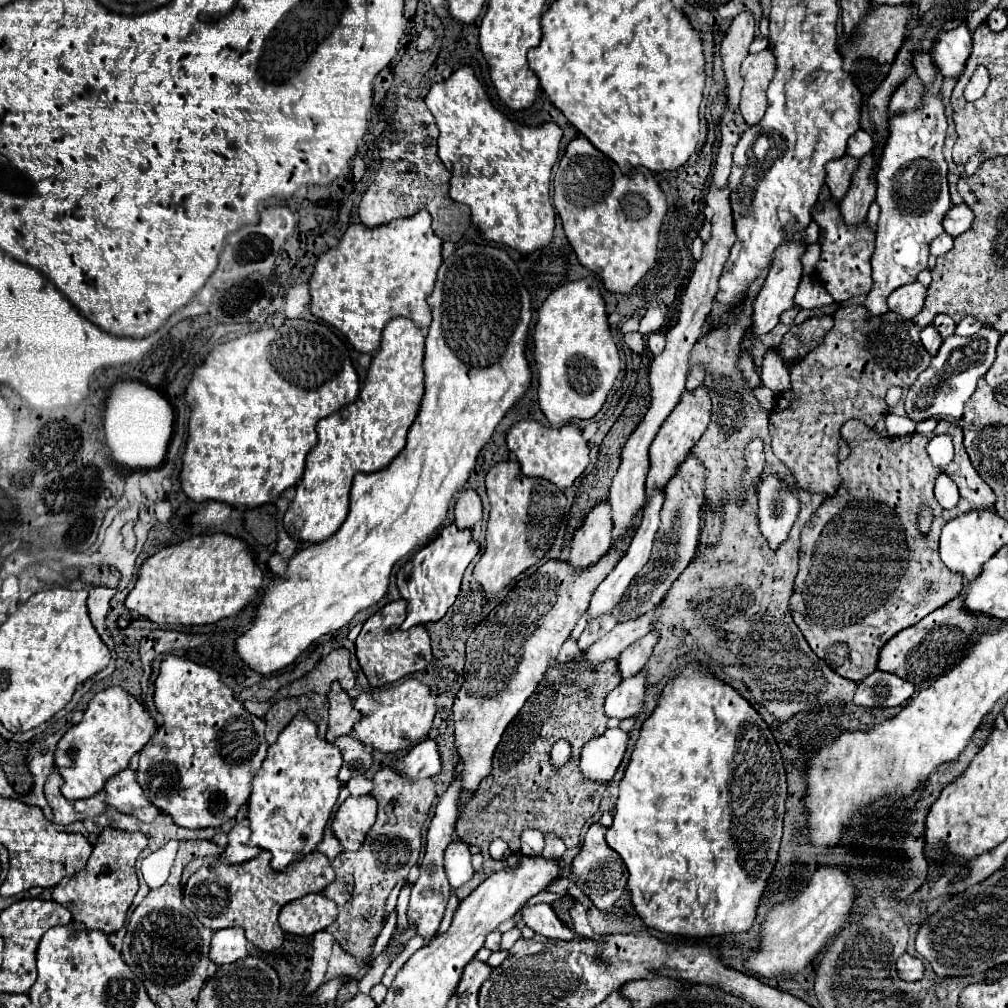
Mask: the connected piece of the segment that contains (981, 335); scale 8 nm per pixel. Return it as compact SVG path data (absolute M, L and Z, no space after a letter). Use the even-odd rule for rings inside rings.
M981 327L979 333L971 337L957 337L951 335L943 341L939 353L933 357L927 371L919 375L919 379L911 385L907 397L905 397L905 409L913 421L927 419L931 415L939 417L955 417L959 419L963 415L965 401L973 395L979 377L983 377L991 363L995 361L995 347L1001 339L1001 333L993 327Z

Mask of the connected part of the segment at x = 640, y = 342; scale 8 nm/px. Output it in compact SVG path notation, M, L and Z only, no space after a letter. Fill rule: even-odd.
M639 331L633 333L625 333L625 343L635 351L635 353L643 353L645 351L645 339Z

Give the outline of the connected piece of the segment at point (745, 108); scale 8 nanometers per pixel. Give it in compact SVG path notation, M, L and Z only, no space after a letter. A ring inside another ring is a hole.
M769 49L749 55L741 67L743 75L743 95L741 95L741 115L747 125L755 125L763 119L767 109L767 87L775 75L775 57Z

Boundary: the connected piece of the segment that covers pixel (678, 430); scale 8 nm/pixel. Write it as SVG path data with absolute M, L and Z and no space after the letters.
M699 387L693 393L689 393L689 391L683 393L679 405L675 407L675 411L671 411L671 415L667 417L667 423L663 423L659 435L655 437L655 441L651 443L651 449L649 449L651 469L649 469L647 485L645 485L649 499L651 499L651 491L655 491L655 489L663 491L663 487L667 487L667 483L671 481L671 473L675 473L679 469L679 463L683 463L683 459L691 453L691 447L705 433L705 429L709 425L709 411L711 411L711 399L707 395L707 387Z

